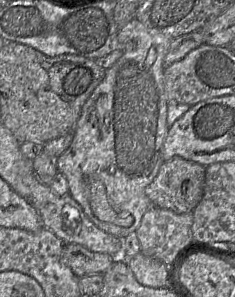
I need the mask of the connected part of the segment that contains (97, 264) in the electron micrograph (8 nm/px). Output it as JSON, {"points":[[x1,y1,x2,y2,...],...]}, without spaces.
{"points":[[64,244,63,262,79,278,91,274,104,275,115,259,107,253,92,252,79,244]]}

